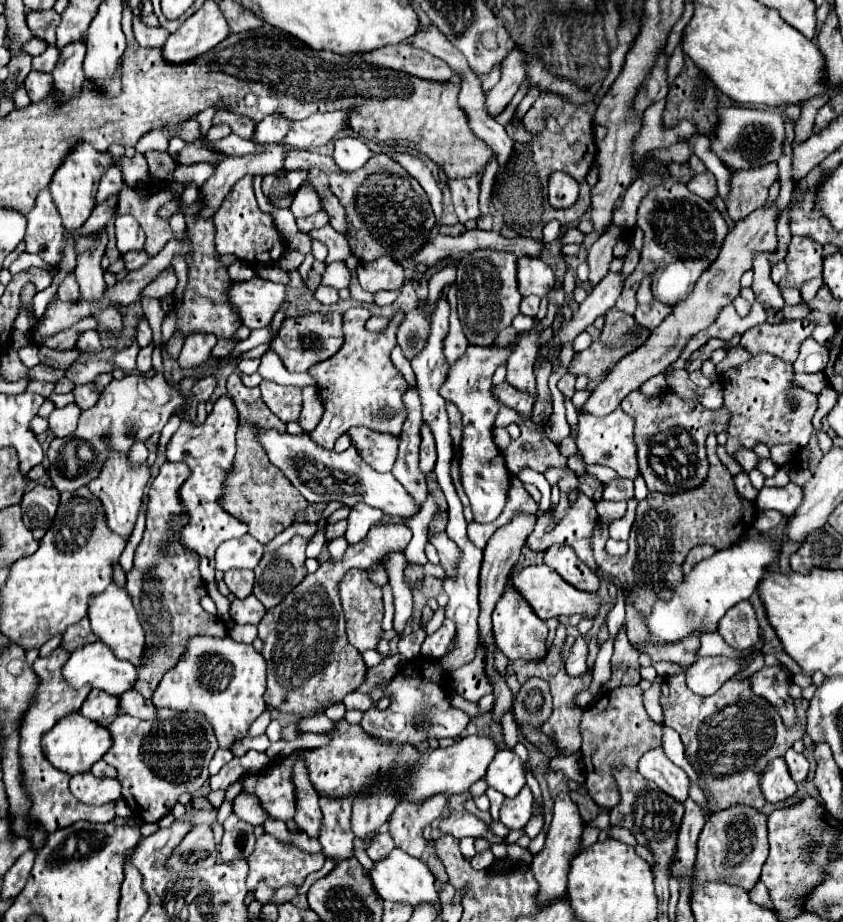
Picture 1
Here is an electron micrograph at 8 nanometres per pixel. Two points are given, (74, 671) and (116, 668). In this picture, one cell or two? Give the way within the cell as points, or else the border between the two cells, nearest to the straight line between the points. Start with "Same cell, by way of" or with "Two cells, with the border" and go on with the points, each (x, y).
Same cell, by way of (115, 666)

